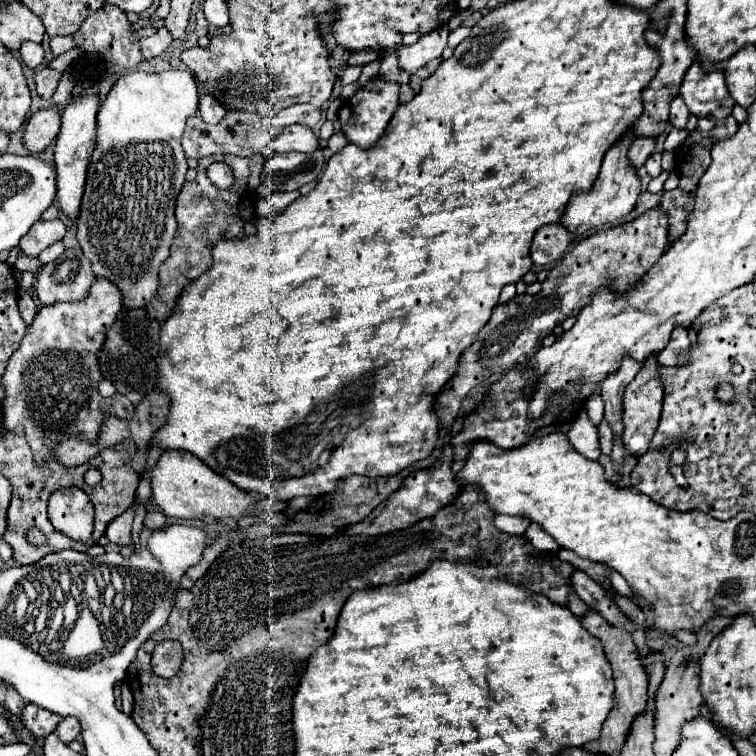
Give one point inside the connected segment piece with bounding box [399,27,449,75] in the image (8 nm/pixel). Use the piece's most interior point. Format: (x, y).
(411, 58)

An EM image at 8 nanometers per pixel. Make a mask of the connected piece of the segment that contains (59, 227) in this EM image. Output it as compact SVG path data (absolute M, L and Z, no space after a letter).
M61 219L37 221L29 229L29 233L21 239L19 247L25 254L37 257L45 247L63 239L63 235L65 235L65 223Z

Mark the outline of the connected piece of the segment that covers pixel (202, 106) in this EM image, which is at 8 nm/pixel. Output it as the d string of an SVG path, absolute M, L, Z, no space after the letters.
M203 93L199 99L199 113L205 119L205 123L213 125L213 123L221 121L221 117L225 115L225 107L217 99L213 99L213 95Z

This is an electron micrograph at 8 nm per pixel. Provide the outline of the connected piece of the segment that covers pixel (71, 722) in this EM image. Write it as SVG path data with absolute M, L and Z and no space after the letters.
M63 719L59 725L57 725L57 729L55 729L55 735L63 741L63 743L71 743L73 739L77 739L77 735L79 735L79 721L77 719Z

